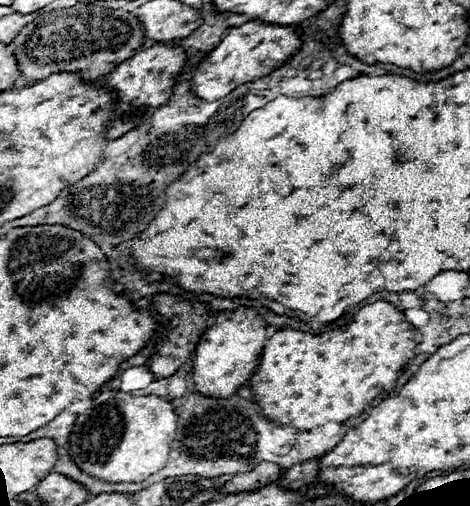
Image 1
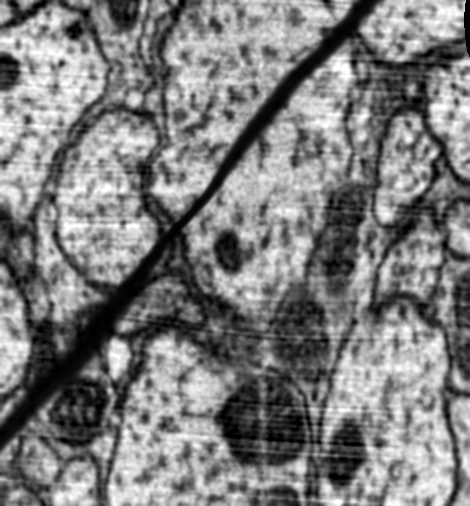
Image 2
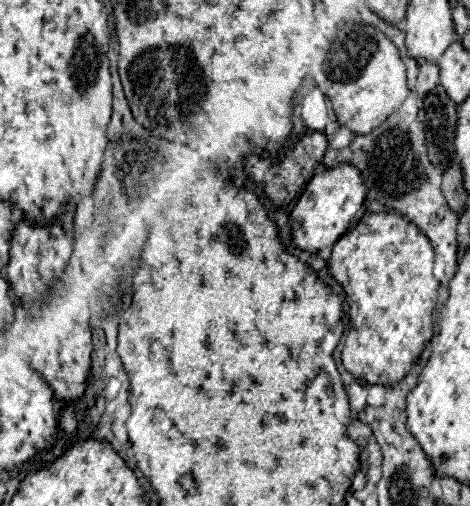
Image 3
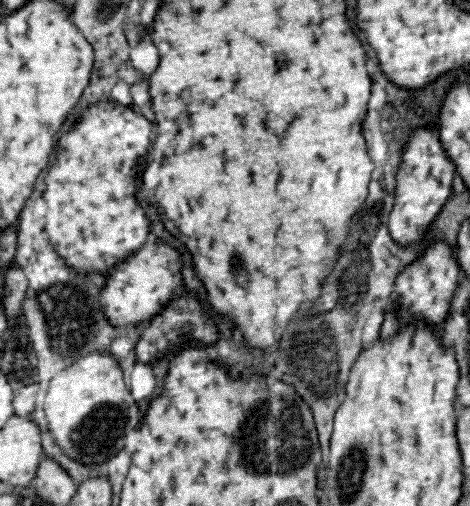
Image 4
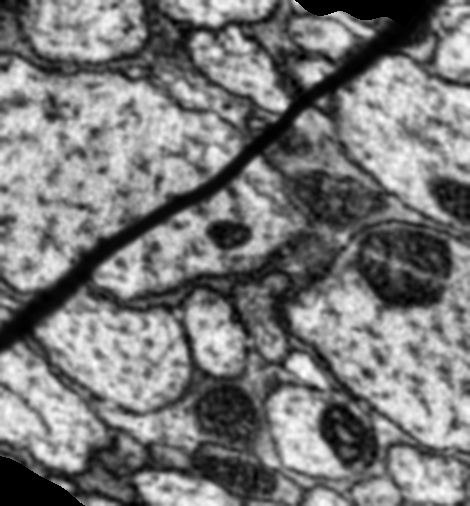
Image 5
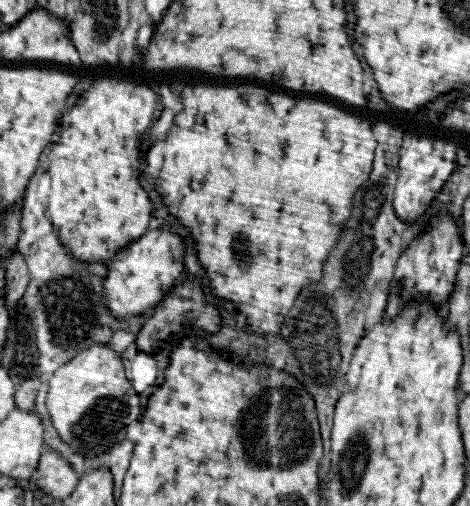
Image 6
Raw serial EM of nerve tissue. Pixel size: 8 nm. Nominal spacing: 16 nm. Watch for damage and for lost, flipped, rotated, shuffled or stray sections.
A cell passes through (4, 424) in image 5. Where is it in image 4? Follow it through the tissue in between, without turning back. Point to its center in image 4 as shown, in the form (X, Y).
(36, 64)

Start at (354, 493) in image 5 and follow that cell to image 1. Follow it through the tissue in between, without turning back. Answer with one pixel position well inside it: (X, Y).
(59, 493)

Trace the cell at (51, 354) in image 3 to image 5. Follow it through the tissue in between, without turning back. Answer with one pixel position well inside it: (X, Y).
(241, 64)

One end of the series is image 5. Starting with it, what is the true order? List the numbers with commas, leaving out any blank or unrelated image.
5, 2, 3, 6, 4, 1

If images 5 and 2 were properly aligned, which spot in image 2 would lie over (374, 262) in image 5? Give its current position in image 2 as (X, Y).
(254, 394)

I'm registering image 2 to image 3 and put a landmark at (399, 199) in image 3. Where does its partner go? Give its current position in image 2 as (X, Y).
(94, 302)

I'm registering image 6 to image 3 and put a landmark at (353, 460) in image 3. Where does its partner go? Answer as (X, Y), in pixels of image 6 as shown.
(146, 56)

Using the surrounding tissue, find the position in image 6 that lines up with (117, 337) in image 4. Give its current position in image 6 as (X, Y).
(118, 330)

